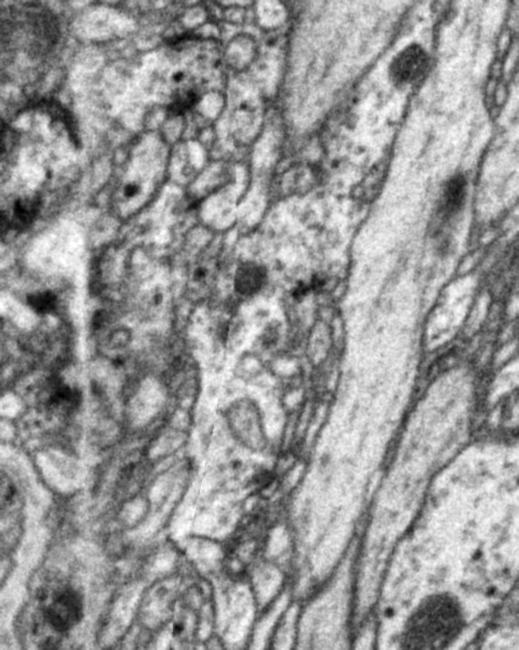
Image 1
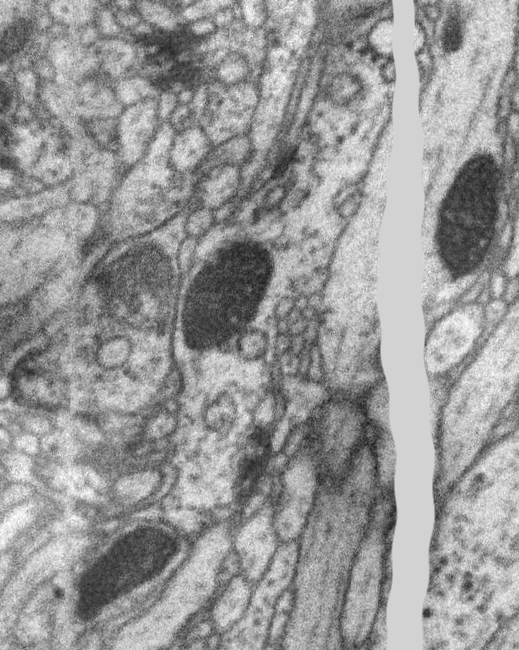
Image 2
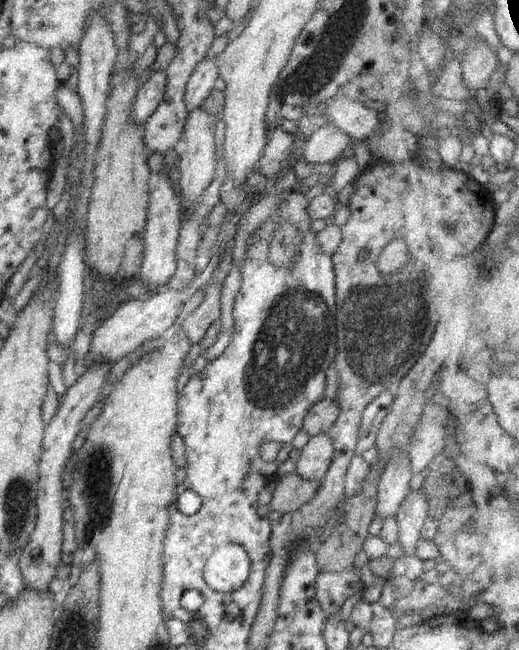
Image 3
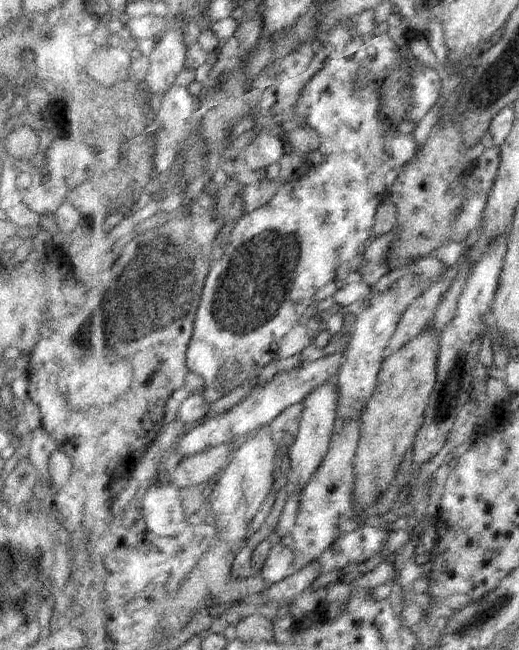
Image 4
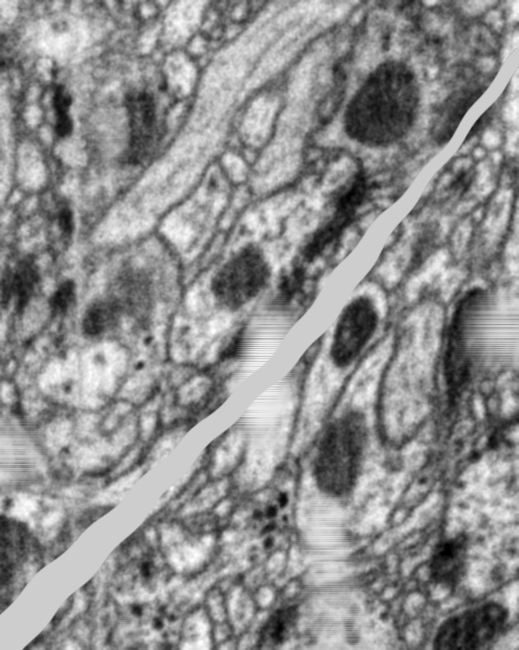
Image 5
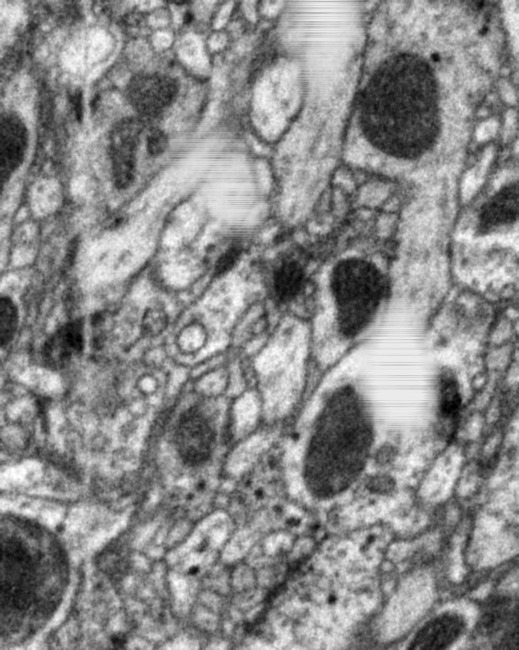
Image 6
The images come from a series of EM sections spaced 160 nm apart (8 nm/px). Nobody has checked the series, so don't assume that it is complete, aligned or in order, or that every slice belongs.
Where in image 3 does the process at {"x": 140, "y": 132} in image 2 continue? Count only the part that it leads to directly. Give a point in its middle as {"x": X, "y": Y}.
{"x": 409, "y": 515}

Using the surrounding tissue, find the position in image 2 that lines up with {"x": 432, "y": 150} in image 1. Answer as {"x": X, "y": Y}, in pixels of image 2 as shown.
{"x": 448, "y": 161}

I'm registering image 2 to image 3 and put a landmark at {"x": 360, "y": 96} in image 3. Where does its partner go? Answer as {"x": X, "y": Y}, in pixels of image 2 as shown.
{"x": 100, "y": 519}

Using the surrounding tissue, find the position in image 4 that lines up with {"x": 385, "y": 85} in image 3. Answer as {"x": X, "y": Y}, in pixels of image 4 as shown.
{"x": 103, "y": 519}

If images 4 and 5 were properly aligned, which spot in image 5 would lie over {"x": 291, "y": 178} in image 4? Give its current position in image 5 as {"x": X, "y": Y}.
{"x": 271, "y": 176}

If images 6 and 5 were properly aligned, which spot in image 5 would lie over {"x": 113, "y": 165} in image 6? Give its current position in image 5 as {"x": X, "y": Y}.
{"x": 104, "y": 157}

